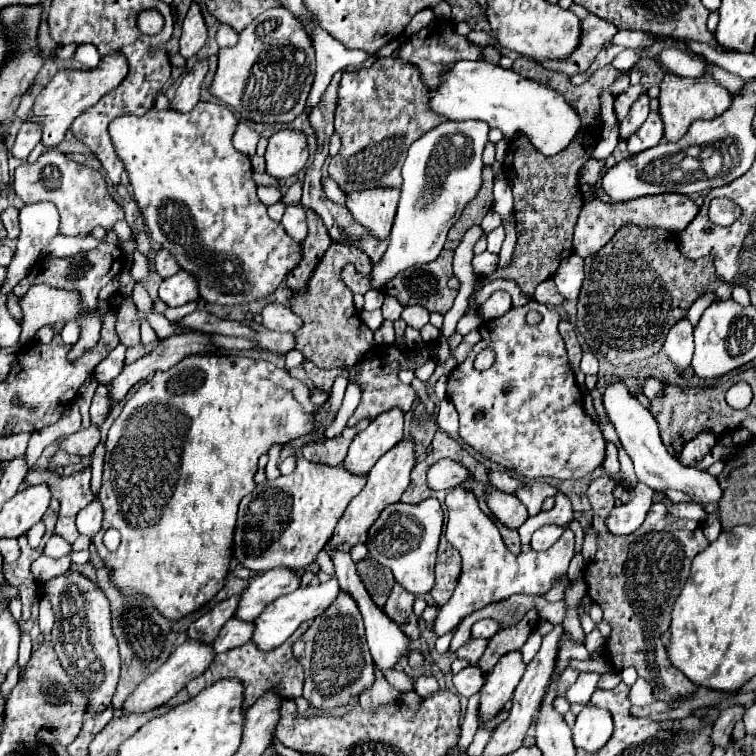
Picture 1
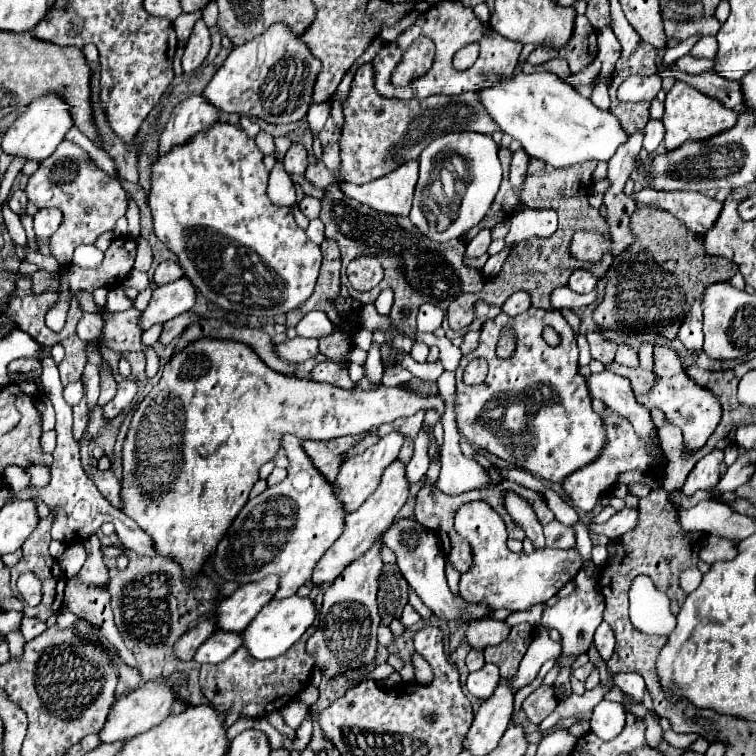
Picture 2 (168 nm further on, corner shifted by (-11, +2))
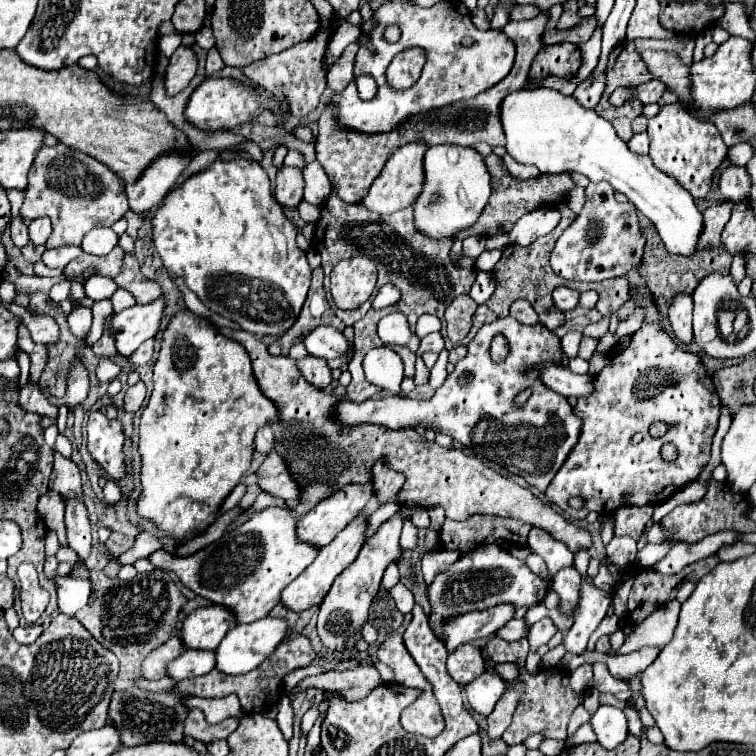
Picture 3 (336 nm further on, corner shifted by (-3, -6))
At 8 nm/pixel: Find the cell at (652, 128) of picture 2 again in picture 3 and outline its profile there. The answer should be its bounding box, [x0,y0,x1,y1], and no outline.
[629,132,649,154]

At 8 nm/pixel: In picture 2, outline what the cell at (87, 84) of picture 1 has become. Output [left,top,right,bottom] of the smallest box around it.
[1,94,73,162]

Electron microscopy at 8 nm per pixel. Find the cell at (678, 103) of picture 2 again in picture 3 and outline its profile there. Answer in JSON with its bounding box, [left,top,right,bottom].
[647,102,727,198]

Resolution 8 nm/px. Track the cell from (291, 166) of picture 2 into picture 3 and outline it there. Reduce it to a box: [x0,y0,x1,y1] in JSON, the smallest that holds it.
[275,166,303,206]

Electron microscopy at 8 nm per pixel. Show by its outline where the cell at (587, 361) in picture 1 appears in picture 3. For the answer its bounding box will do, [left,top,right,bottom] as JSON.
[579,336,599,360]

